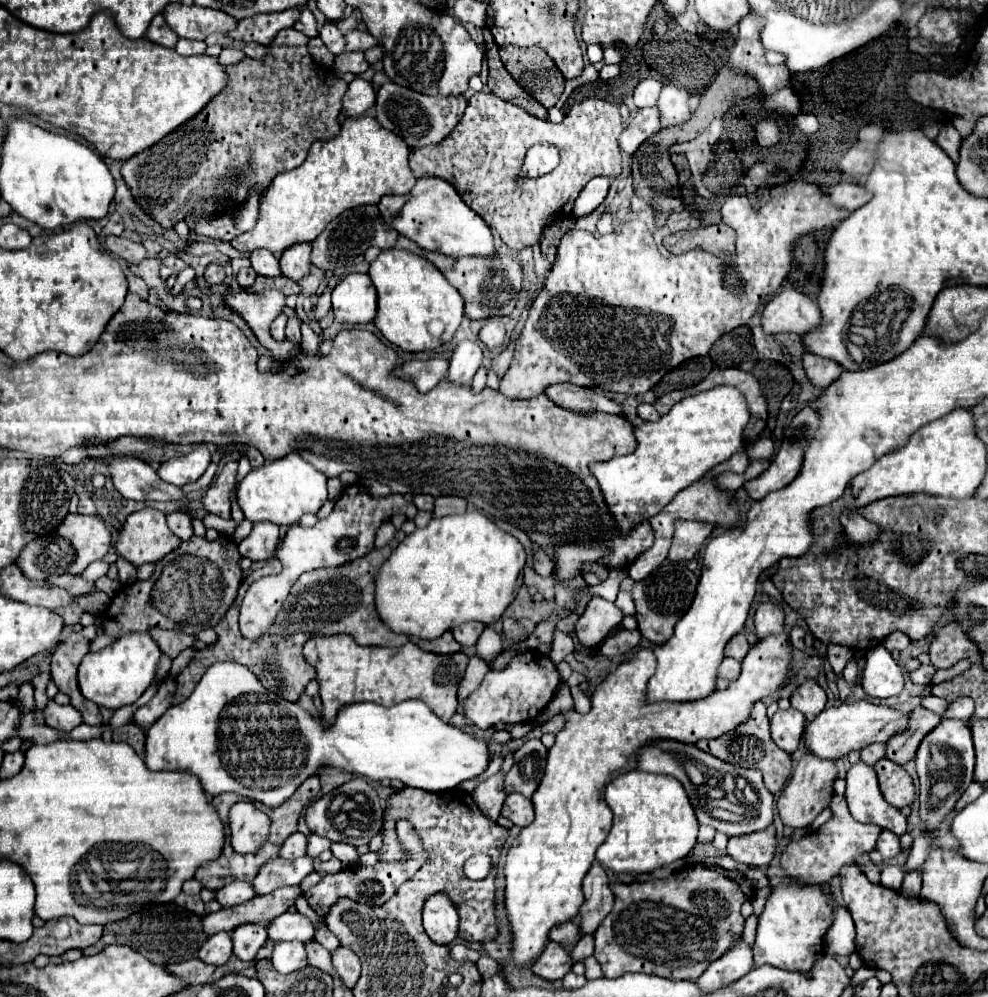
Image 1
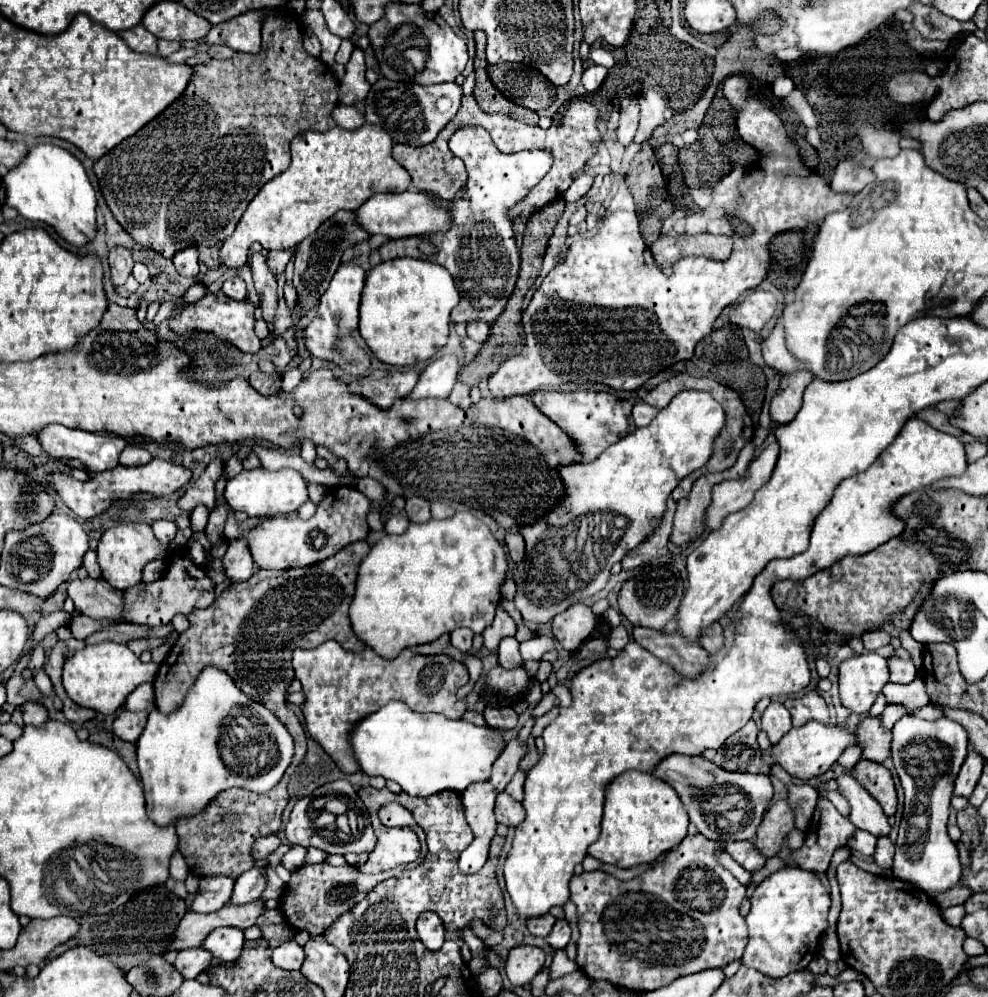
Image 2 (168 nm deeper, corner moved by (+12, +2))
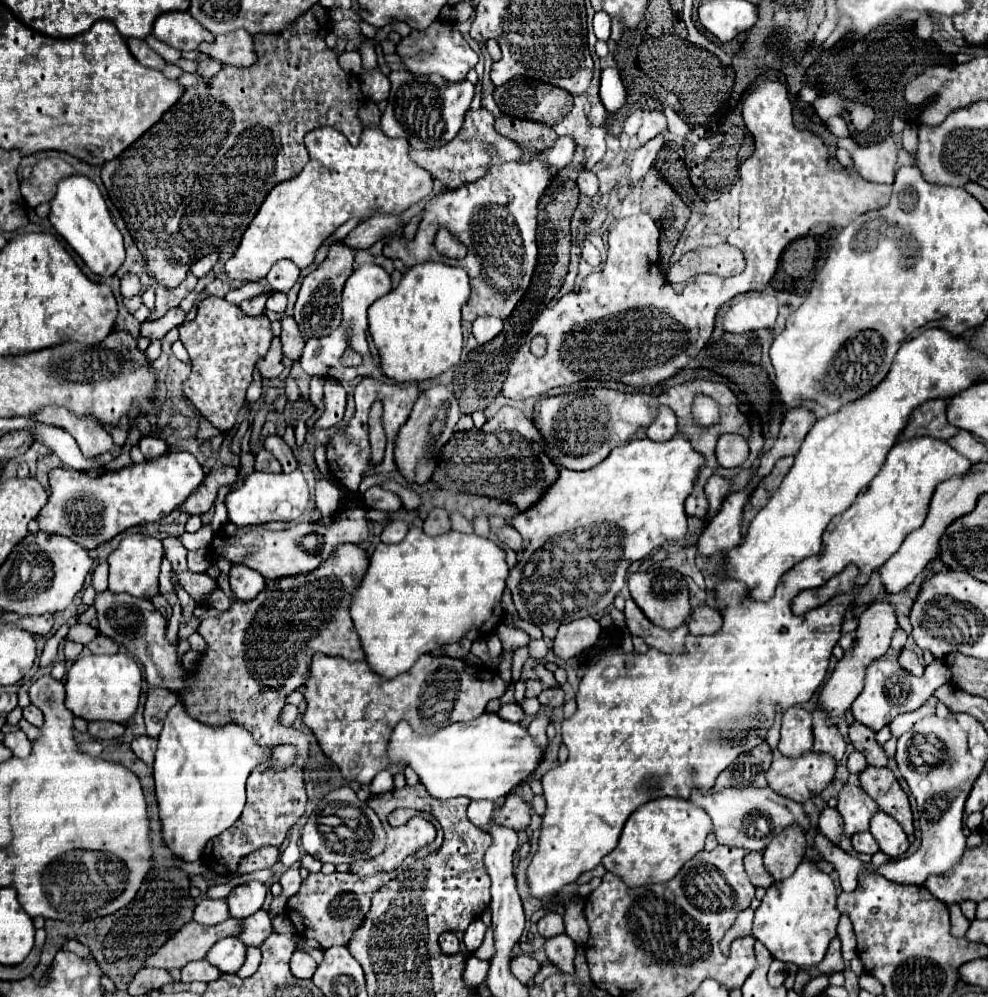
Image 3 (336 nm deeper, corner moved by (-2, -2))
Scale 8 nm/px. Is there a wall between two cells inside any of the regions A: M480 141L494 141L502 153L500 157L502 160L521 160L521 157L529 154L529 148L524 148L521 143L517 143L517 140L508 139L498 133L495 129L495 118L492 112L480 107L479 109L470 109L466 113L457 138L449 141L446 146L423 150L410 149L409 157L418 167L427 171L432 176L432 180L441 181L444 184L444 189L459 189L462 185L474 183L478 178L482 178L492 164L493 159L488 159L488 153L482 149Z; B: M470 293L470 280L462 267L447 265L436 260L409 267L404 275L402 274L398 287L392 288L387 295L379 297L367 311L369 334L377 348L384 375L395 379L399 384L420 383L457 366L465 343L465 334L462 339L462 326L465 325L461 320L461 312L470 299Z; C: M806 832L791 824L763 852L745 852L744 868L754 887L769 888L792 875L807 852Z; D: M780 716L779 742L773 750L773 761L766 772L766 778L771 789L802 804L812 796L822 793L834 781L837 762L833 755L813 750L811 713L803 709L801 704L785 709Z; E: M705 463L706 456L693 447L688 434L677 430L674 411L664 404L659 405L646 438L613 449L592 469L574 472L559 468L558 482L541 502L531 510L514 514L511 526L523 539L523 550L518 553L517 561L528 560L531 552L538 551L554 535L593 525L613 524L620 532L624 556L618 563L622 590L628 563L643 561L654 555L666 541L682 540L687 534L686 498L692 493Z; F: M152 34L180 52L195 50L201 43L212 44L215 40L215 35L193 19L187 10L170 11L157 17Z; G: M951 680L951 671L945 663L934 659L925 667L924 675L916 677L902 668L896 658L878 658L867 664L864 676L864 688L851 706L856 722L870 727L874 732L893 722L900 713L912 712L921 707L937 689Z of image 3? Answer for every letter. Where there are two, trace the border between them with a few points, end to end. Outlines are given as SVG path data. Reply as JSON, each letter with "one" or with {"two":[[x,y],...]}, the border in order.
{"A":"one","B":"one","C":{"two":[[763,852],[763,866],[774,882]]},"D":{"two":[[776,748],[786,756],[798,756],[807,750],[812,750]]},"E":{"two":[[677,430],[663,441],[653,440],[646,436]]},"F":"one","G":"one"}

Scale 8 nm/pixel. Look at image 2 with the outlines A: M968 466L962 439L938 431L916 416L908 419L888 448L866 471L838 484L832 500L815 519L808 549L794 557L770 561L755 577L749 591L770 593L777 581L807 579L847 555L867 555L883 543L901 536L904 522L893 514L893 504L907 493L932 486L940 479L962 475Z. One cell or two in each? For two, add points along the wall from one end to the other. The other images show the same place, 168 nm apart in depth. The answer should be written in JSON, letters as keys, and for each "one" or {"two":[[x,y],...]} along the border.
{"A":"one"}

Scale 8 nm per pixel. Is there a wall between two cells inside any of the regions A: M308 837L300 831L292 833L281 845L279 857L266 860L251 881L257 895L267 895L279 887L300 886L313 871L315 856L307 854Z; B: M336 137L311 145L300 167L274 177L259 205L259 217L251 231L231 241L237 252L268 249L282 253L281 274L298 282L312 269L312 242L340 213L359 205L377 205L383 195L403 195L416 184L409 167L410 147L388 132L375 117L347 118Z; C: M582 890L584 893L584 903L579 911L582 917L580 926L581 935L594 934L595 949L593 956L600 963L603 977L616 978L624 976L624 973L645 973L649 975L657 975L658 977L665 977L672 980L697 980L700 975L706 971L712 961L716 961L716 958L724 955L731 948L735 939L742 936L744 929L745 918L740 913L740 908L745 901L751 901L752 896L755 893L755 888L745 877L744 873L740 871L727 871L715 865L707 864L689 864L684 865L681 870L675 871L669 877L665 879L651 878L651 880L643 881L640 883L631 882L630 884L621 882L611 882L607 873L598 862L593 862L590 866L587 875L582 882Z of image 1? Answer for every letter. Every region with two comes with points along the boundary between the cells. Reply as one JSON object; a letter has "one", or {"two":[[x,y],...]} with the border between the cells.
{"A":{"two":[[307,854],[290,859],[279,856]]},"B":{"two":[[311,243],[304,241],[296,242],[281,252]]},"C":{"two":[[610,881],[608,883],[613,893],[613,907],[597,925],[593,931],[594,933]]}}

